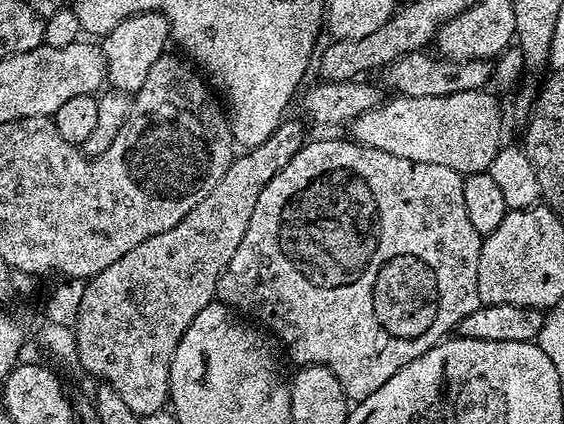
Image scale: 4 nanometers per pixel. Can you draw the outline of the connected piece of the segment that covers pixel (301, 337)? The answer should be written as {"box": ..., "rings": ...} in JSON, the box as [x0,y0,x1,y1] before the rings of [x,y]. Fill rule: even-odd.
{"box":[218,138,483,402],"rings":[[[339,138],[308,141],[299,149],[297,156],[293,156],[293,160],[289,160],[289,164],[285,164],[285,168],[281,168],[281,172],[277,172],[265,184],[265,188],[261,188],[257,202],[253,204],[253,216],[249,216],[249,228],[245,228],[245,236],[241,236],[237,252],[233,252],[219,278],[218,301],[230,306],[232,311],[240,315],[252,314],[253,317],[260,318],[283,341],[283,346],[287,349],[288,356],[296,362],[296,367],[329,368],[329,372],[337,376],[348,399],[355,402],[365,400],[365,396],[373,396],[373,392],[377,392],[377,388],[381,388],[381,384],[385,384],[389,376],[405,368],[405,364],[417,360],[417,356],[429,352],[429,348],[444,341],[458,327],[459,321],[481,304],[477,292],[477,264],[483,238],[477,228],[473,228],[465,213],[463,180],[464,175],[458,174],[453,168],[444,168],[442,164],[401,160],[401,156],[362,146],[354,140]]]}

